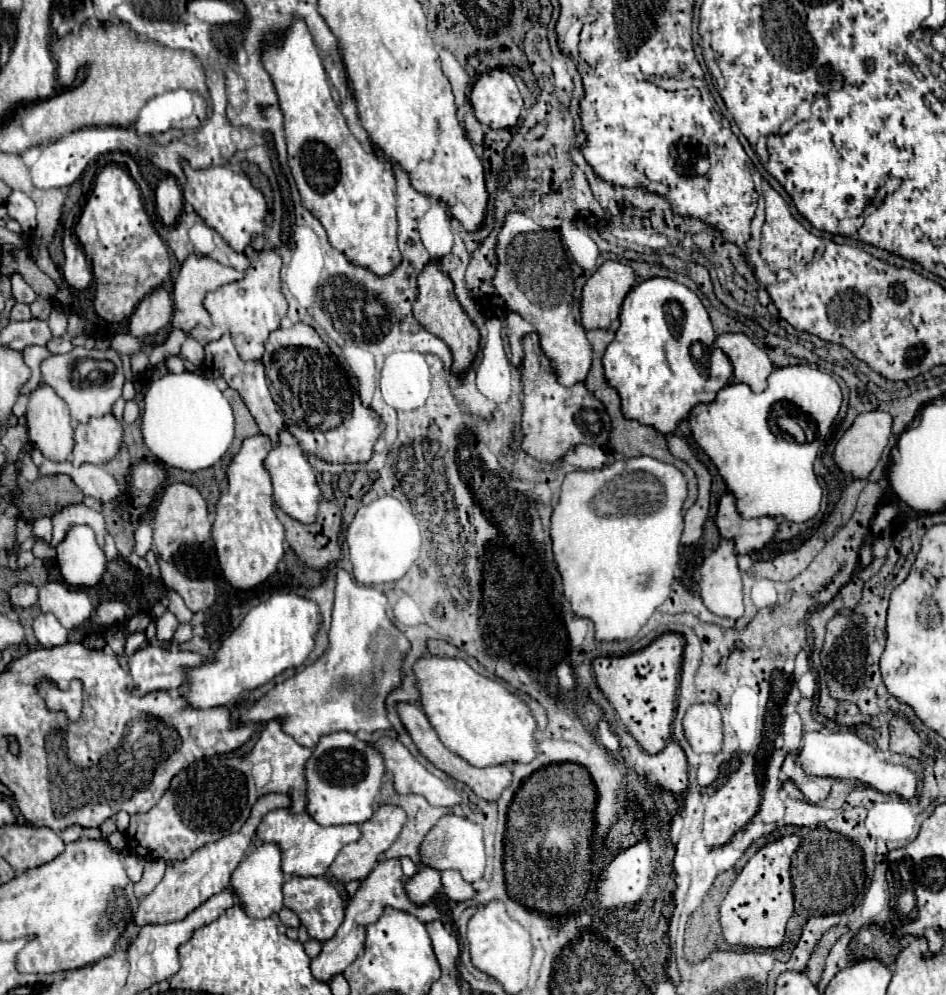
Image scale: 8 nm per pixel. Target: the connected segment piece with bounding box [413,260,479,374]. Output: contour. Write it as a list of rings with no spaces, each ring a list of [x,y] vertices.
[[[431,260],[423,268],[423,272],[419,274],[417,284],[419,284],[419,296],[417,296],[417,302],[413,304],[413,316],[431,334],[445,340],[445,344],[451,348],[453,372],[457,372],[457,374],[465,372],[471,366],[471,362],[475,360],[475,354],[479,350],[479,330],[477,330],[475,322],[467,316],[463,306],[459,304],[459,300],[455,296],[455,290],[453,290],[451,276],[447,272],[443,272],[443,268],[437,260]]]

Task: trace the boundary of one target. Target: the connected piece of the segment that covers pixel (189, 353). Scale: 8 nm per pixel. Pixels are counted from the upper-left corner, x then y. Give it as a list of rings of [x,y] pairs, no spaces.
[[[187,336],[187,340],[181,346],[181,354],[179,356],[185,358],[185,360],[189,360],[189,362],[193,362],[195,366],[201,366],[203,358],[205,358],[205,350],[203,350],[203,346],[197,340],[193,340],[191,336]]]

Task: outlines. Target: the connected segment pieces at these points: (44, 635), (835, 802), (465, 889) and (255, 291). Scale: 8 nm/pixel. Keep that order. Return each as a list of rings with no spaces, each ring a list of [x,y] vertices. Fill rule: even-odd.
[[[39,614],[33,622],[33,632],[43,648],[55,648],[67,642],[67,630],[53,614]]]
[[[833,780],[833,788],[831,788],[831,794],[827,798],[827,806],[841,808],[845,804],[845,798],[849,792],[851,792],[851,784],[847,784],[843,780]]]
[[[443,870],[441,880],[443,880],[443,892],[455,902],[473,900],[477,894],[475,888],[469,882],[465,882],[457,870]]]
[[[251,246],[245,248],[245,256],[251,266],[245,272],[245,278],[233,284],[225,284],[215,292],[209,292],[205,298],[205,308],[211,314],[213,326],[219,330],[229,330],[233,336],[233,344],[243,360],[259,360],[263,356],[263,346],[267,336],[279,328],[281,320],[287,314],[287,300],[281,294],[281,256],[275,250],[255,250]],[[259,282],[259,284],[247,284]]]

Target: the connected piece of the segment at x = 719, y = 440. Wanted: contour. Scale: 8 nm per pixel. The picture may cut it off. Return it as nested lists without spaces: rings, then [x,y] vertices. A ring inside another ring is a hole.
[[[809,364],[783,366],[771,372],[769,386],[759,394],[743,382],[727,384],[711,404],[701,402],[691,410],[689,424],[695,442],[707,452],[737,498],[737,510],[743,518],[781,516],[793,522],[807,522],[819,512],[823,496],[813,464],[841,402],[841,388],[831,374]],[[785,416],[795,420],[805,432],[803,444],[777,424],[777,418]]]

